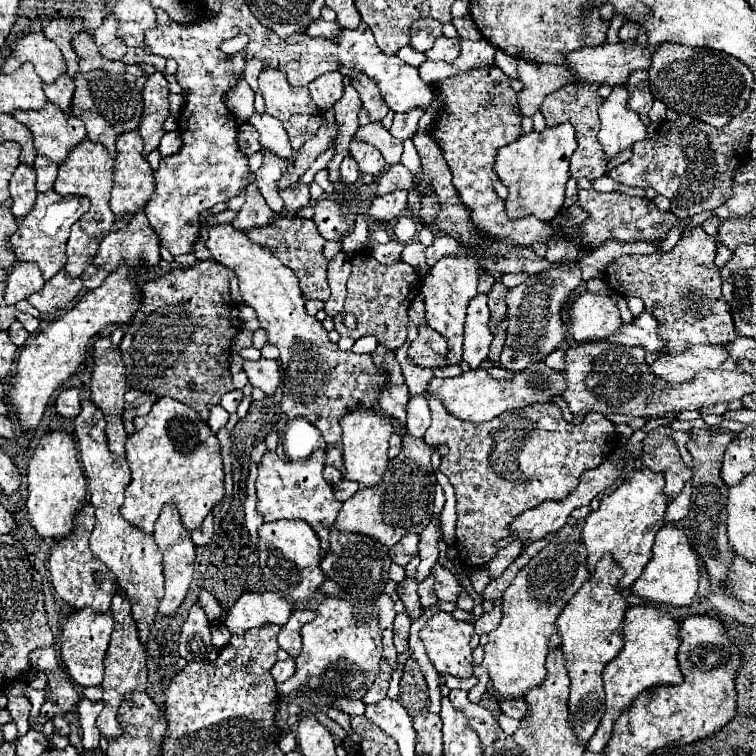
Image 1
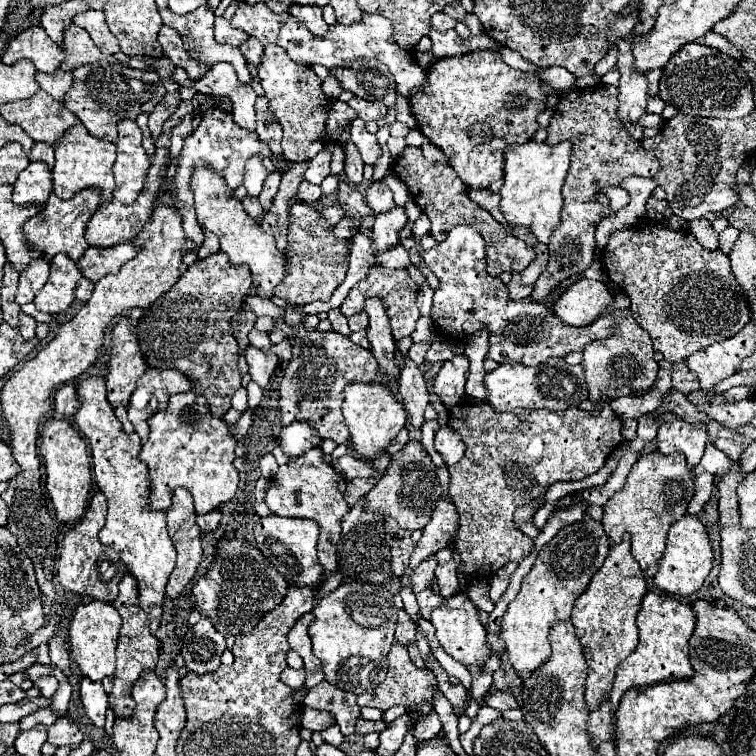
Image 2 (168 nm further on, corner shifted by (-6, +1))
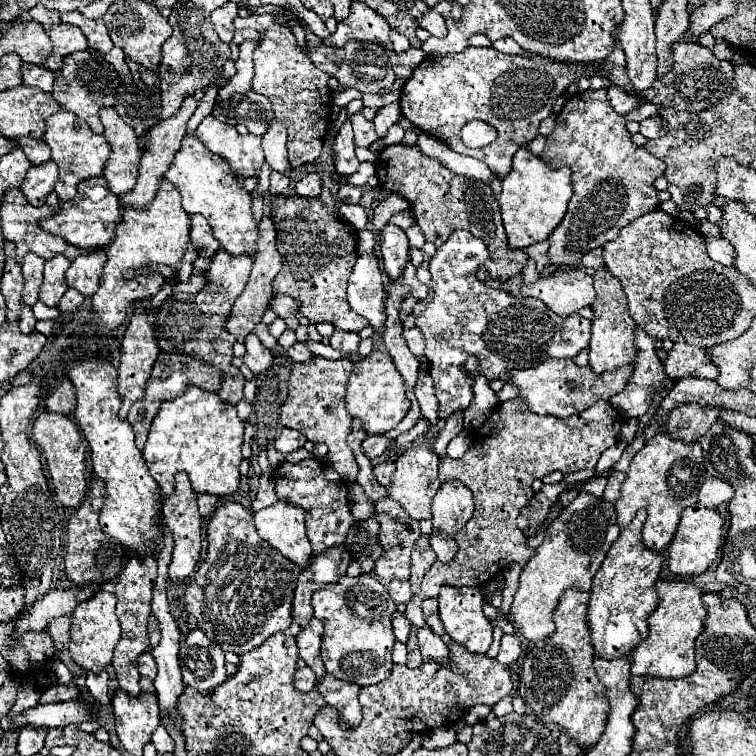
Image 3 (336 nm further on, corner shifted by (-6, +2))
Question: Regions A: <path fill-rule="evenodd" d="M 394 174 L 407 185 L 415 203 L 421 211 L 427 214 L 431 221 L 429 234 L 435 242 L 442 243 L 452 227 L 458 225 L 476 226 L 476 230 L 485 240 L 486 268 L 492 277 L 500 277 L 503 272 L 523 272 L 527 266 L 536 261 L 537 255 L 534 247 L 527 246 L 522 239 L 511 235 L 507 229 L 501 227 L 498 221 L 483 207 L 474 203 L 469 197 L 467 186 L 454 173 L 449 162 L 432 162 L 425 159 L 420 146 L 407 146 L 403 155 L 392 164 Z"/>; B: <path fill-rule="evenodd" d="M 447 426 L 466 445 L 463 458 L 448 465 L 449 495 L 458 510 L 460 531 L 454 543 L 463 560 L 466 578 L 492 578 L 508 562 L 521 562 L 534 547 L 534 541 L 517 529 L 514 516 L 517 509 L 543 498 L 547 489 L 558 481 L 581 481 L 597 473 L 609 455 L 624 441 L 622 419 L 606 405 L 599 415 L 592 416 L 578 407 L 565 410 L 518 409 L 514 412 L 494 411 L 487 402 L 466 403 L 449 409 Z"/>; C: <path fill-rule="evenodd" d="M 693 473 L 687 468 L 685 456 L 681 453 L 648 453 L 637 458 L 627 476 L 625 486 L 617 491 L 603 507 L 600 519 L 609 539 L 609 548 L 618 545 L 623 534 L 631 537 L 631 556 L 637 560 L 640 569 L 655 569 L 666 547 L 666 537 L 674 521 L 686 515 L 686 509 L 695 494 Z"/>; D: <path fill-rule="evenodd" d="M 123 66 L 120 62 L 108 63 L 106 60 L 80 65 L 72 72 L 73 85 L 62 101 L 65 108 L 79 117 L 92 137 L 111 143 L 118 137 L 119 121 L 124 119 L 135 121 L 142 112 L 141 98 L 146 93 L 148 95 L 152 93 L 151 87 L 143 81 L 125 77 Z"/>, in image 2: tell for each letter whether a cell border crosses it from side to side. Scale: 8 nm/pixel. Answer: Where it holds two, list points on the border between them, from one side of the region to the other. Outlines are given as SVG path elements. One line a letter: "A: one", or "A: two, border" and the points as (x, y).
A: one
B: one
C: one
D: one

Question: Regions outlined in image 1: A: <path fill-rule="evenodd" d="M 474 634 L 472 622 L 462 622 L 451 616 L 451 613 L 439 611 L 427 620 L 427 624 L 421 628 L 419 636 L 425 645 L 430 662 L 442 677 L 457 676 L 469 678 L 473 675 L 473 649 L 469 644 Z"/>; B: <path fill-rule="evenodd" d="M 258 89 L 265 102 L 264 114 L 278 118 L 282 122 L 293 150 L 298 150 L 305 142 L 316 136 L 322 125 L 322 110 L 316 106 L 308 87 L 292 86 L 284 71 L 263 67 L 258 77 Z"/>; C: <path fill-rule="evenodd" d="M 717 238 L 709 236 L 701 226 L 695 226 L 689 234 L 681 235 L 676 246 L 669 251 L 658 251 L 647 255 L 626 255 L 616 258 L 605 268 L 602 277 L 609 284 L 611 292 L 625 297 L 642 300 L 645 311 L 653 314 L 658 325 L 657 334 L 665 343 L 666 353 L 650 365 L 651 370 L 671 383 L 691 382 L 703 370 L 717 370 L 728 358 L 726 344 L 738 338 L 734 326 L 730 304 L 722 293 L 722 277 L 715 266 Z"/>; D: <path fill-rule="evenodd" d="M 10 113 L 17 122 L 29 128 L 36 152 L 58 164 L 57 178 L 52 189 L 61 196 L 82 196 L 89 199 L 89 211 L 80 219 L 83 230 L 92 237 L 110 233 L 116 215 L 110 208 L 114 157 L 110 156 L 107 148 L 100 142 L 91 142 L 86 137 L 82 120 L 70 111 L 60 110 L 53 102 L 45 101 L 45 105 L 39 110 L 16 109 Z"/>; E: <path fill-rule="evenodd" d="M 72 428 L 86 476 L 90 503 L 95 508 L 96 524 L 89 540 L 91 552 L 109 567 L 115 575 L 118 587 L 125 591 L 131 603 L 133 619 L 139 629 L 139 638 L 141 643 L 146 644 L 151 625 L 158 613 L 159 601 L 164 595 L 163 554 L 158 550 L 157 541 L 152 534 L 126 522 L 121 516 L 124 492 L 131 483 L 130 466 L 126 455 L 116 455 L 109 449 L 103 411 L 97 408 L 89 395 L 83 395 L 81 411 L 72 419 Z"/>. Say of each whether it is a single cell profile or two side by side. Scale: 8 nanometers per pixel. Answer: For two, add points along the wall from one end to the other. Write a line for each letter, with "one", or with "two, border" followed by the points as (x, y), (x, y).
A: one
B: one
C: two, border (725, 345), (698, 343), (692, 345), (683, 353), (666, 353)
D: two, border (85, 136), (70, 150), (58, 164)
E: one

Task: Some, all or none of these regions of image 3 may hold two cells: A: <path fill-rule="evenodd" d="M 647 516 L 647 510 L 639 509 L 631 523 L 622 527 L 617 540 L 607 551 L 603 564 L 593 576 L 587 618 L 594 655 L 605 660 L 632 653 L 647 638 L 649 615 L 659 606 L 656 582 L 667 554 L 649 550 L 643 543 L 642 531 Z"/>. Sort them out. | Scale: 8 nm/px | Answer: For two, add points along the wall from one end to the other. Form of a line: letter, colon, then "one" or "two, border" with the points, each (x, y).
A: one

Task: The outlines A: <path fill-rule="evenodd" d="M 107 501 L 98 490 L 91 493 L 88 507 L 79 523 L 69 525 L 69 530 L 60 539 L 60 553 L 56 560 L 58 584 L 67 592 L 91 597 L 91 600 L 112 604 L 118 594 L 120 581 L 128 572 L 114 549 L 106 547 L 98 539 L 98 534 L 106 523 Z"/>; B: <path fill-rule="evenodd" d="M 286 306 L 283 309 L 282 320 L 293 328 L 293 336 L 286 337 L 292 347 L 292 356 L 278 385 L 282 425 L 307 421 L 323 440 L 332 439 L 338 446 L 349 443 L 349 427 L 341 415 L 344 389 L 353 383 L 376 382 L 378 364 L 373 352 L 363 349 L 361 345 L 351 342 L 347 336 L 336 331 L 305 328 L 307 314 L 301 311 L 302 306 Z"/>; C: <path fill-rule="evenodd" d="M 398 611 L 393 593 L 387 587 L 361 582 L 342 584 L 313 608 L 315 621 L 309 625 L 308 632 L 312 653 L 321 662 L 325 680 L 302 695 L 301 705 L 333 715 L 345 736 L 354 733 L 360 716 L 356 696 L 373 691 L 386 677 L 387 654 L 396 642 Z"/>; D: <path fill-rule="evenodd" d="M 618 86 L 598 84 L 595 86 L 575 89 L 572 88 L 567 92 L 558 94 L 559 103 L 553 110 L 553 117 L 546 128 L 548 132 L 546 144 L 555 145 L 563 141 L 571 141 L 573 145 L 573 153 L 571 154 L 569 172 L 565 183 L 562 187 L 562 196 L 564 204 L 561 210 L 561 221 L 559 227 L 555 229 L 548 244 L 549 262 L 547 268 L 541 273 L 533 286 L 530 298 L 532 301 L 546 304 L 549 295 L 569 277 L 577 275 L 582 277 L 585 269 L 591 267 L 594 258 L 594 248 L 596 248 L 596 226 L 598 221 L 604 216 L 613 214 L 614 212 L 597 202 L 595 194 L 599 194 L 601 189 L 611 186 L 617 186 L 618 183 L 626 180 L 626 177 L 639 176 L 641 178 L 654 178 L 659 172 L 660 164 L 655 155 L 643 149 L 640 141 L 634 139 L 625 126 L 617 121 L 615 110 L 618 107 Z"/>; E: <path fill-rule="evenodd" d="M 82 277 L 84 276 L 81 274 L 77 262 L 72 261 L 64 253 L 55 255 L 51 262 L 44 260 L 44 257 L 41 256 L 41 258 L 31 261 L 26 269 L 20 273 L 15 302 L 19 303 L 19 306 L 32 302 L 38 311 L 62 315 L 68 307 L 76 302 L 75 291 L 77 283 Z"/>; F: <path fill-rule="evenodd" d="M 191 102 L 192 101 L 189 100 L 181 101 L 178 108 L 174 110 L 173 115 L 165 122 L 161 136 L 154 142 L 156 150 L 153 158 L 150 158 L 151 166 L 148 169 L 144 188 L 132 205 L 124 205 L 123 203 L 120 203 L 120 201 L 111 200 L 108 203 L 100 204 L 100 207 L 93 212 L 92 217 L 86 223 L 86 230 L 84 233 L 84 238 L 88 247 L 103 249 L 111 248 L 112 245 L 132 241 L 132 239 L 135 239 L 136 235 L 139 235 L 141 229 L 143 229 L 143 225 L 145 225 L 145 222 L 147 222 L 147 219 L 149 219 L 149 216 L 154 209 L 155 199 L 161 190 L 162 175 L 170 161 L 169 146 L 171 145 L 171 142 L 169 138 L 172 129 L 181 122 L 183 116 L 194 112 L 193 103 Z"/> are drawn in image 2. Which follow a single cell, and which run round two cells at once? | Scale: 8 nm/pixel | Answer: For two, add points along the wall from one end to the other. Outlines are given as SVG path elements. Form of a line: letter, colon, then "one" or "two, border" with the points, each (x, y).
A: one
B: one
C: two, border (325, 680), (341, 689), (356, 695)
D: one
E: two, border (50, 262), (46, 281), (36, 293), (33, 301)
F: one

